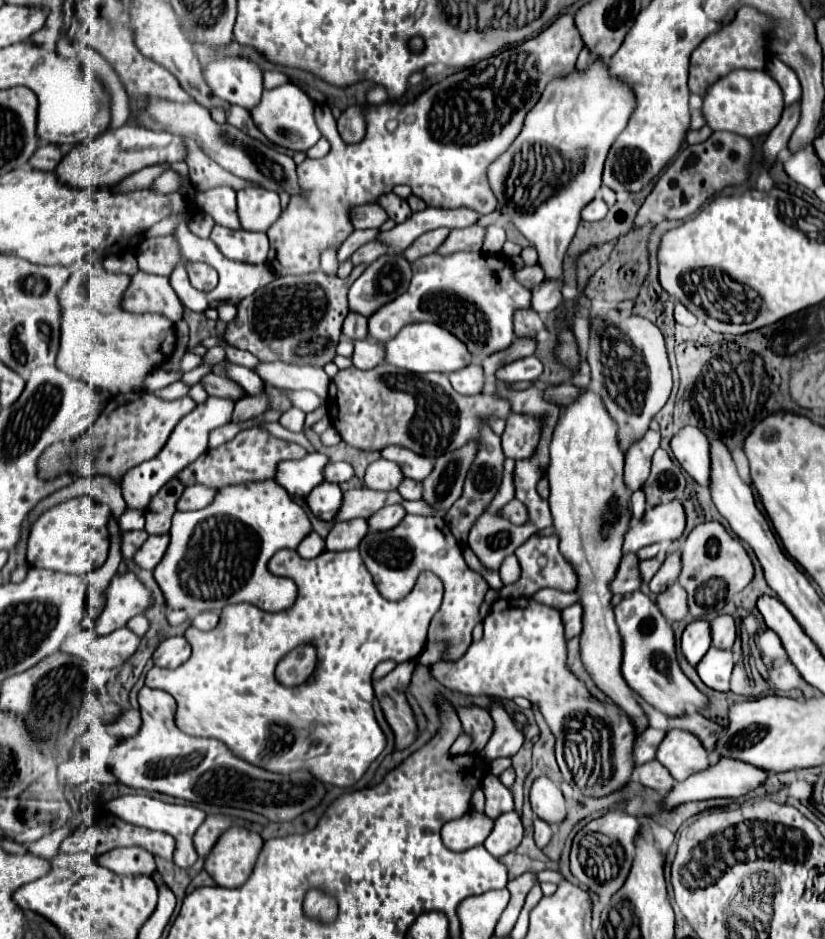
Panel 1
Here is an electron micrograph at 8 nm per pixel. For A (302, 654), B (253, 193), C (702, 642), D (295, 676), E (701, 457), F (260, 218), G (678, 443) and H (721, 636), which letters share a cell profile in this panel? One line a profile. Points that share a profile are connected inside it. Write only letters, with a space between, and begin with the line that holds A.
A D
B F
C
E G
H

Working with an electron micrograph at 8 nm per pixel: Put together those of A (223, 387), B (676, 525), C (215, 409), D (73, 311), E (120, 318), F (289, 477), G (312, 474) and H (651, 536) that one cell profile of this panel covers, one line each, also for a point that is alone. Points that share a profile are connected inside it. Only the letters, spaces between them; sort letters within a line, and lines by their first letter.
A
B H
C
D E
F G

